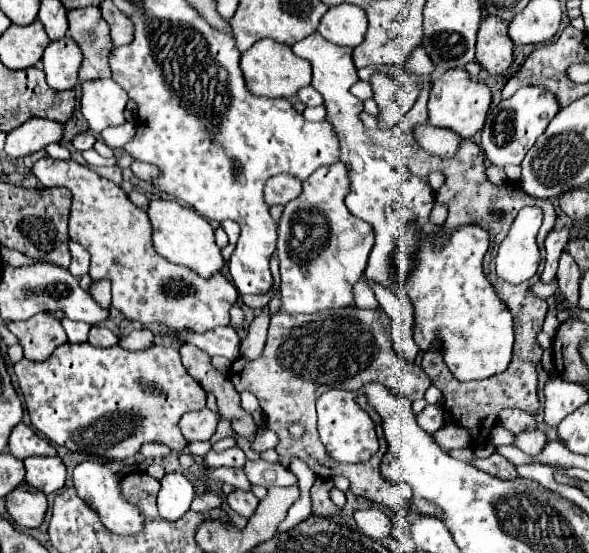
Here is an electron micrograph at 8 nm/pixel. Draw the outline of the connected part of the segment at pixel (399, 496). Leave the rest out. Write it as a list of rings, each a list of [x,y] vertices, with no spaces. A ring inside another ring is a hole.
[[[358,307],[318,311],[312,315],[294,315],[278,311],[270,319],[268,339],[262,355],[254,361],[242,361],[242,367],[232,367],[228,377],[234,383],[236,391],[246,389],[258,397],[260,407],[268,415],[268,429],[272,429],[280,437],[276,451],[282,457],[282,465],[288,465],[292,455],[298,455],[310,465],[310,469],[318,477],[348,477],[352,493],[366,497],[368,501],[386,505],[392,511],[408,507],[412,497],[410,487],[394,485],[380,475],[380,461],[386,453],[386,441],[382,435],[380,415],[374,409],[368,409],[368,405],[364,407],[376,425],[380,441],[380,449],[370,461],[356,465],[340,465],[338,461],[330,459],[316,433],[314,405],[320,393],[324,393],[326,389],[360,389],[366,381],[382,381],[382,385],[386,385],[394,393],[416,401],[422,399],[426,389],[432,385],[430,377],[426,377],[426,373],[418,365],[410,365],[408,361],[400,359],[398,353],[392,349],[390,323],[382,311],[368,311]],[[294,421],[304,427],[302,439],[284,439],[288,437],[288,425],[292,425]]]

